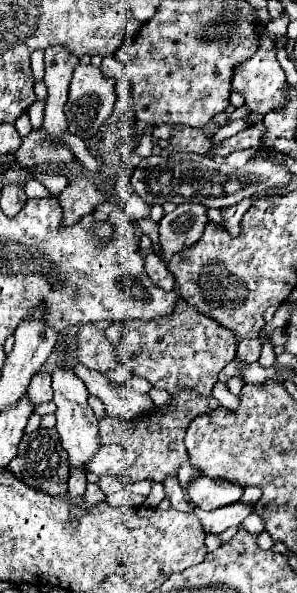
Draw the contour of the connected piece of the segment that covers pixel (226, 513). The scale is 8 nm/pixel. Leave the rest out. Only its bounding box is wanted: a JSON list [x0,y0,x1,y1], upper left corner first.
[193,503,251,535]

